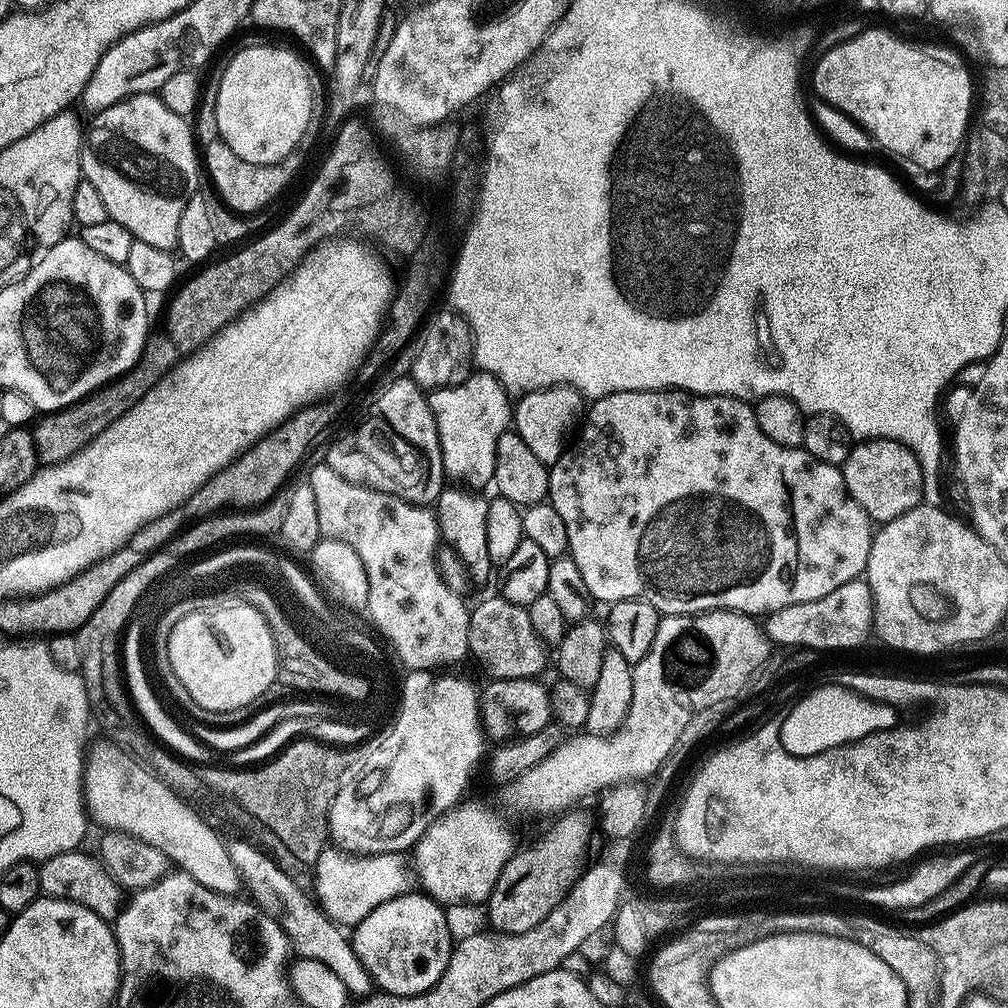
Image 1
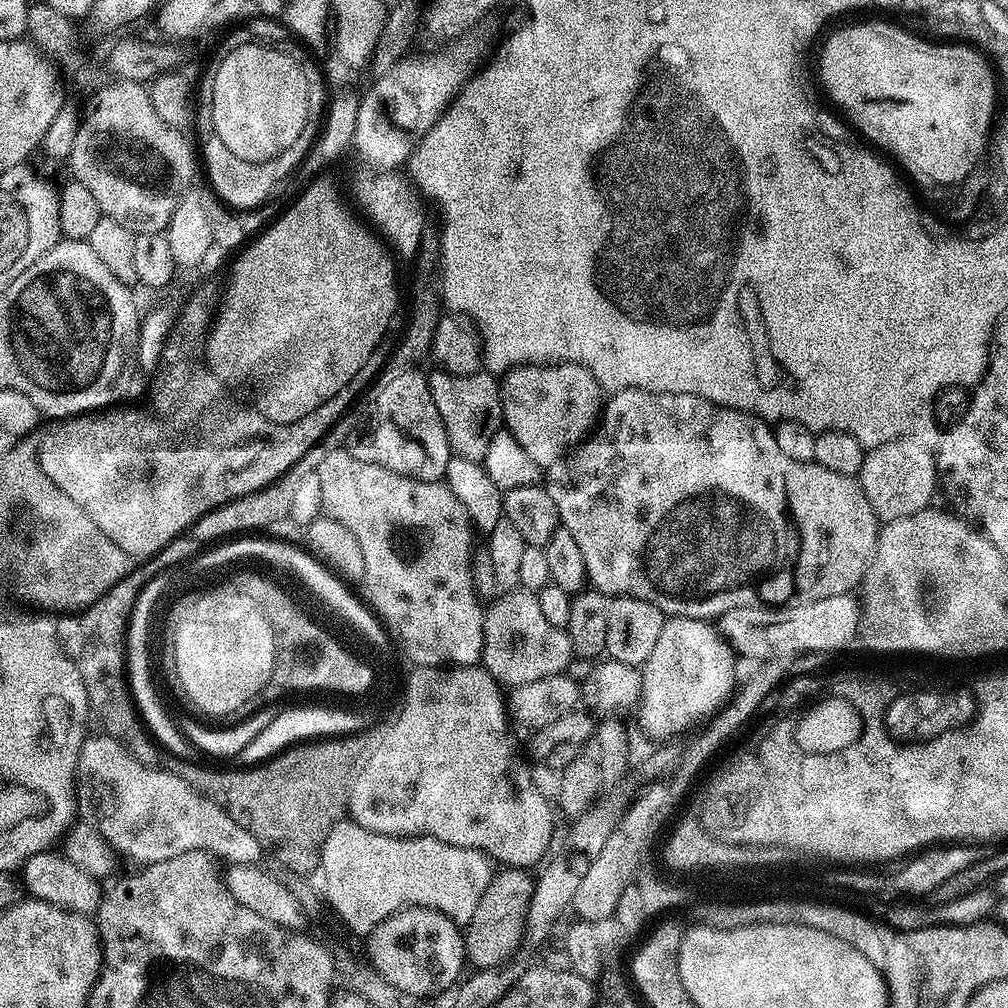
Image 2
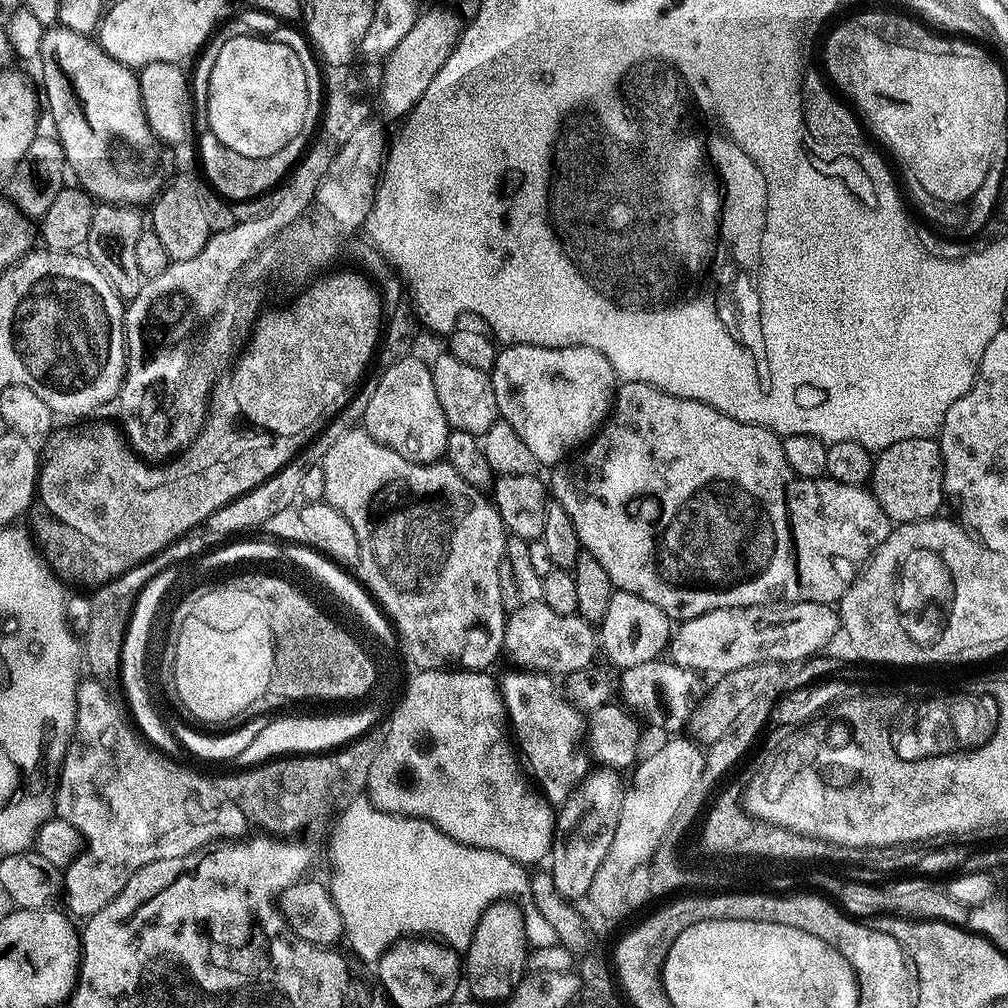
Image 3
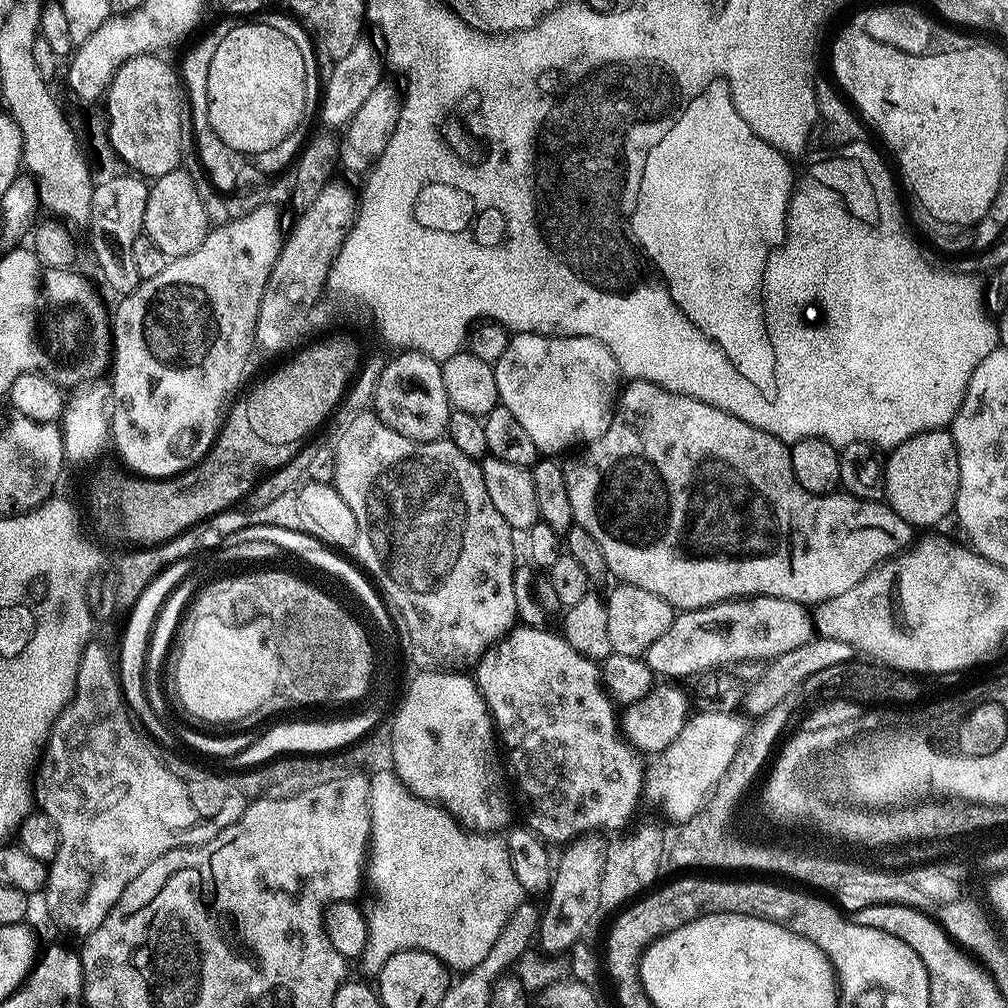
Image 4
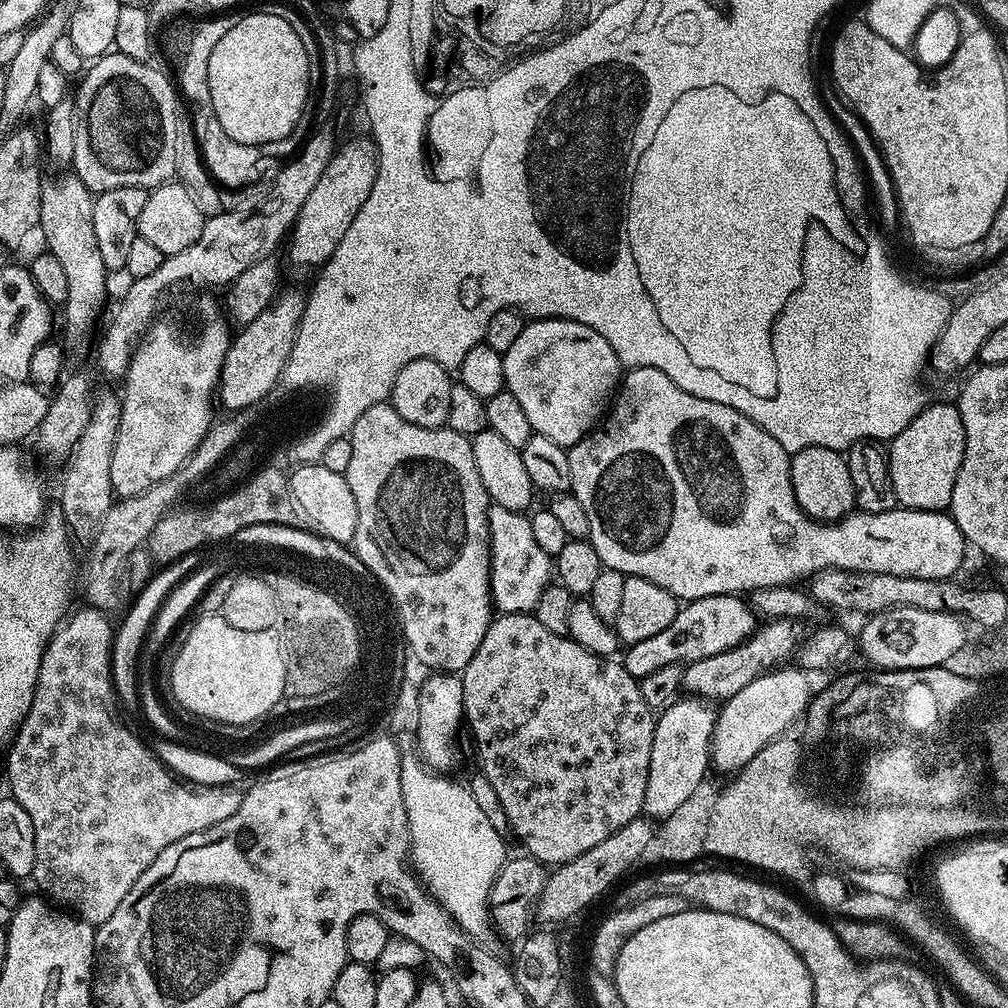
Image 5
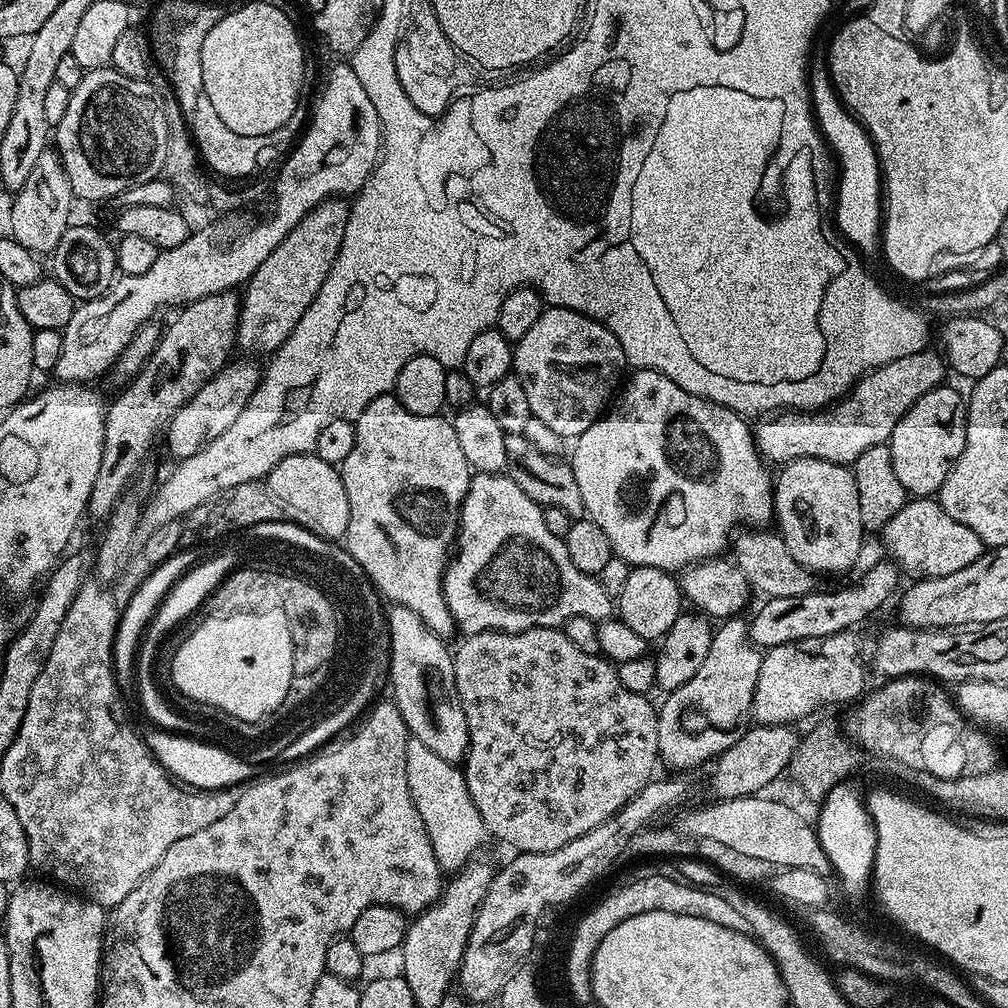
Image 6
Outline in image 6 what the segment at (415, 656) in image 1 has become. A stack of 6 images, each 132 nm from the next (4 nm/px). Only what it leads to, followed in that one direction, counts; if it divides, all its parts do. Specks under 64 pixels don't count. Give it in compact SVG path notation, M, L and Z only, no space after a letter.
M392 394L374 398L374 402L370 402L370 406L366 406L366 410L362 410L362 414L357 416L354 421L356 425L354 450L350 450L346 462L339 465L339 469L342 482L346 486L346 498L350 502L350 522L346 534L342 538L343 547L356 560L358 566L362 568L385 601L414 610L414 614L418 614L418 618L422 618L422 622L433 634L441 638L448 638L451 632L457 631L457 626L456 620L450 614L450 606L444 597L444 570L454 552L456 537L460 531L460 511L474 473L472 467L466 462L466 454L462 454L462 445L458 443L458 434L454 434L451 419L443 420L442 417L443 415L440 414L434 416L410 414L410 410L406 410L406 406L402 406L402 402Z

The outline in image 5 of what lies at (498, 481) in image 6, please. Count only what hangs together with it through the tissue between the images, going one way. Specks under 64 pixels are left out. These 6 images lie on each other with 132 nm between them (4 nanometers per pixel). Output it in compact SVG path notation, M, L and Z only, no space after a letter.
M489 507L488 510L488 565L490 566L490 586L492 587L492 603L501 613L527 612L535 609L538 598L542 598L542 590L546 590L554 576L554 560L546 554L546 550L534 542L534 530L530 530L530 519L525 513Z

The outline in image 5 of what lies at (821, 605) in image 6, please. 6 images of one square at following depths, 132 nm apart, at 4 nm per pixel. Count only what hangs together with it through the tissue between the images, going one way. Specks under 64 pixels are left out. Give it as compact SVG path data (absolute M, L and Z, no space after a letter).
M772 618L761 623L744 643L726 650L722 654L714 654L710 658L702 658L693 664L683 665L685 693L701 697L709 702L723 702L730 699L738 690L750 686L754 678L771 672L781 665L786 656L795 653L806 639L805 625L799 620L789 618Z

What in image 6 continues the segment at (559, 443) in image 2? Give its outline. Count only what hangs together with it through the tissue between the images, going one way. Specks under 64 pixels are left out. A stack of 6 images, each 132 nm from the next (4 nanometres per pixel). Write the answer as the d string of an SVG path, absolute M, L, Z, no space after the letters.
M545 307L542 318L534 322L534 327L523 338L515 341L512 349L512 372L526 390L526 399L530 402L533 416L565 438L582 435L586 430L590 430L595 420L600 419L625 375L624 368L626 369L626 361L622 346L618 338L610 334L607 326L569 308Z

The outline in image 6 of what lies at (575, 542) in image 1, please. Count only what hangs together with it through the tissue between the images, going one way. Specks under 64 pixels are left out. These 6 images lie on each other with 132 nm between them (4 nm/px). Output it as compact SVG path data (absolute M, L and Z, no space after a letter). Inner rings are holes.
M645 368L635 369L631 373L633 376L627 377L618 399L611 405L610 410L605 411L599 420L595 420L582 435L575 437L576 449L570 452L570 463L574 470L574 479L578 482L578 487L582 493L582 502L587 519L594 521L598 526L602 526L602 534L606 534L606 542L610 542L612 555L617 560L624 560L629 566L654 566L667 572L676 574L681 570L690 568L702 560L711 560L719 557L724 547L730 544L730 537L741 526L751 526L753 529L763 529L771 525L774 520L774 507L772 505L772 495L774 493L774 476L768 473L769 465L760 450L756 446L756 437L749 421L740 413L722 406L718 402L710 402L701 396L690 394L678 386L678 382L670 382L666 374L646 370ZM912 498L904 503L902 510L890 518L890 522L882 530L884 548L889 557L905 573L913 572L913 577L927 578L954 574L954 570L962 570L962 566L970 566L986 550L986 545L970 526L962 526L962 522L954 522L942 505L932 498Z

